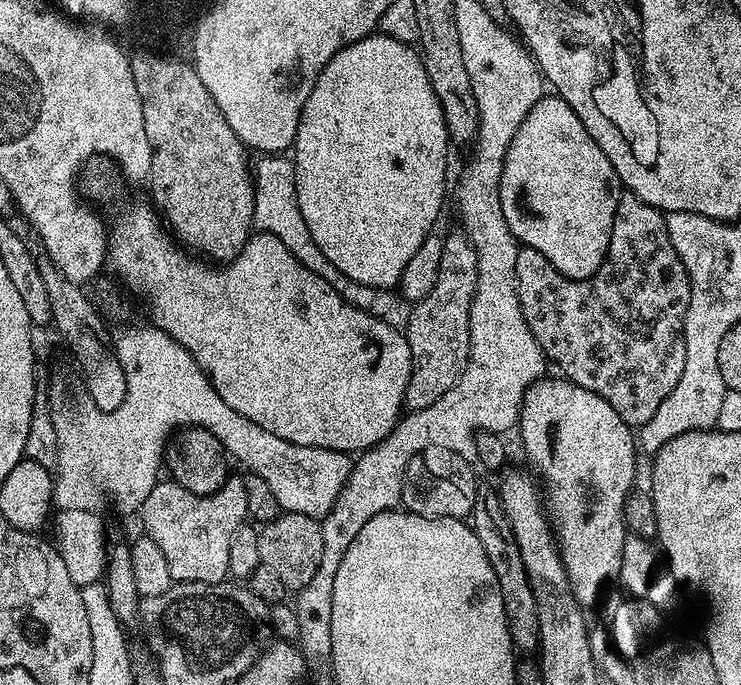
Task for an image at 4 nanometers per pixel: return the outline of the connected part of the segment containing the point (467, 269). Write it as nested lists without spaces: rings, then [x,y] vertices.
[[[462,230],[443,237],[442,263],[438,266],[438,282],[426,298],[411,305],[406,335],[412,355],[410,386],[404,395],[405,405],[415,410],[438,402],[446,390],[460,381],[470,354],[470,306],[478,286],[478,254],[470,238]]]

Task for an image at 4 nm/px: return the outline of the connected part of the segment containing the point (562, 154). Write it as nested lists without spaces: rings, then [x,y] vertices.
[[[545,94],[541,96],[539,102],[530,110],[530,114],[526,114],[522,126],[518,126],[518,134],[514,134],[514,138],[506,150],[506,158],[502,168],[502,178],[500,179],[502,218],[506,218],[506,226],[510,226],[514,238],[523,247],[538,250],[538,254],[542,254],[542,258],[546,258],[546,262],[550,262],[550,266],[554,266],[554,270],[558,270],[566,278],[571,280],[590,278],[604,265],[604,259],[608,257],[608,247],[614,226],[614,214],[621,195],[622,185],[610,158],[606,158],[606,154],[602,154],[602,146],[598,146],[598,142],[594,142],[594,138],[590,138],[586,126],[582,126],[582,122],[578,118],[578,114],[574,114],[571,106],[558,95]]]

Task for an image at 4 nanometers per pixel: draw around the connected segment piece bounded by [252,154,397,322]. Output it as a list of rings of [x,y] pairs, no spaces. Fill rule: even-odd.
[[[264,154],[257,160],[260,161],[255,161],[252,174],[254,184],[252,223],[255,231],[274,234],[274,238],[278,238],[278,242],[282,242],[282,246],[286,246],[286,250],[290,250],[290,254],[294,254],[294,258],[302,262],[302,266],[326,278],[326,282],[330,282],[330,286],[334,286],[334,290],[338,290],[338,294],[342,294],[346,302],[358,306],[363,312],[379,316],[381,320],[395,321],[397,297],[391,291],[362,286],[362,282],[354,282],[354,278],[346,278],[346,274],[342,274],[342,270],[338,270],[338,266],[334,266],[334,262],[330,262],[330,258],[326,258],[326,254],[318,250],[314,238],[310,238],[310,230],[306,230],[306,222],[302,222],[302,214],[298,210],[295,163],[284,154]]]

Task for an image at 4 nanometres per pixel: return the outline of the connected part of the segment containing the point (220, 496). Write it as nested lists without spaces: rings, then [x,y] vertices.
[[[232,474],[222,490],[199,496],[177,484],[158,482],[140,508],[138,519],[144,523],[143,535],[154,538],[155,544],[162,549],[173,581],[223,584],[230,576],[230,542],[234,530],[248,520],[246,486],[239,475]]]

